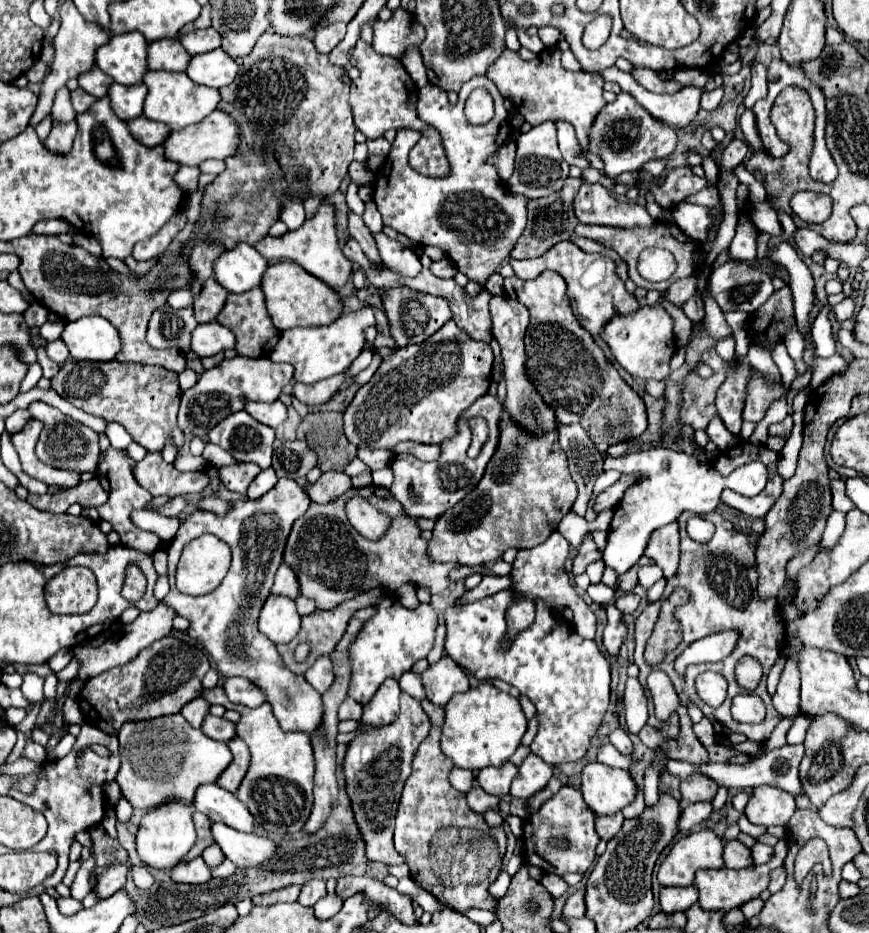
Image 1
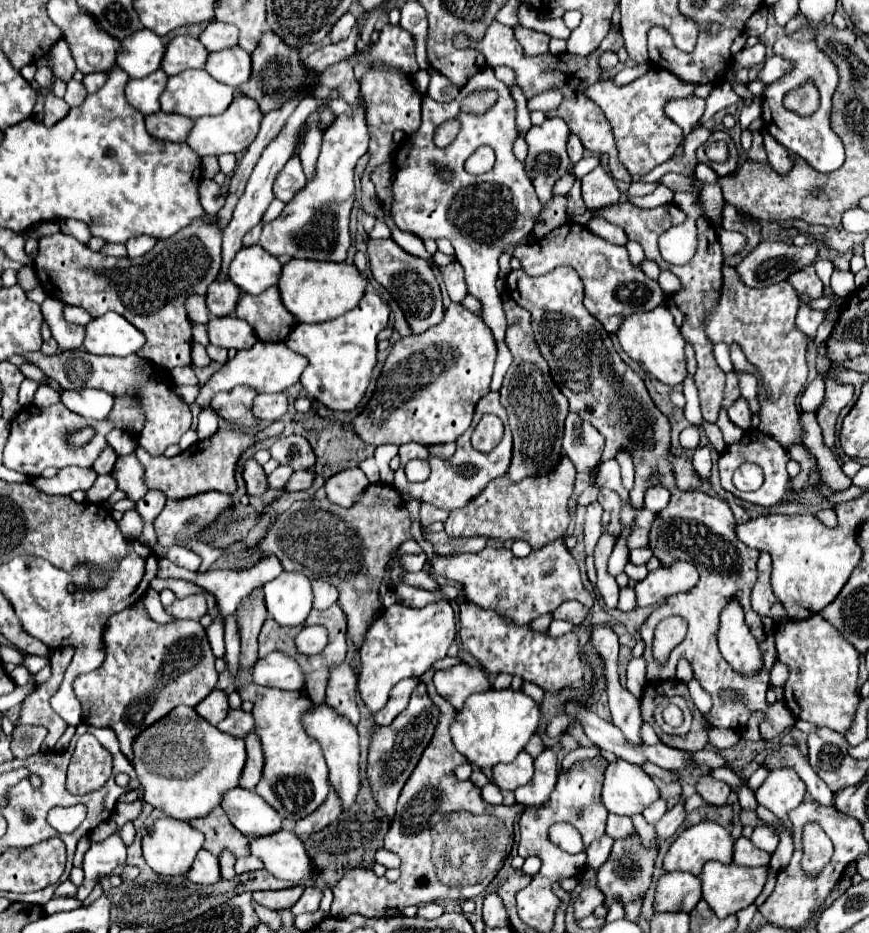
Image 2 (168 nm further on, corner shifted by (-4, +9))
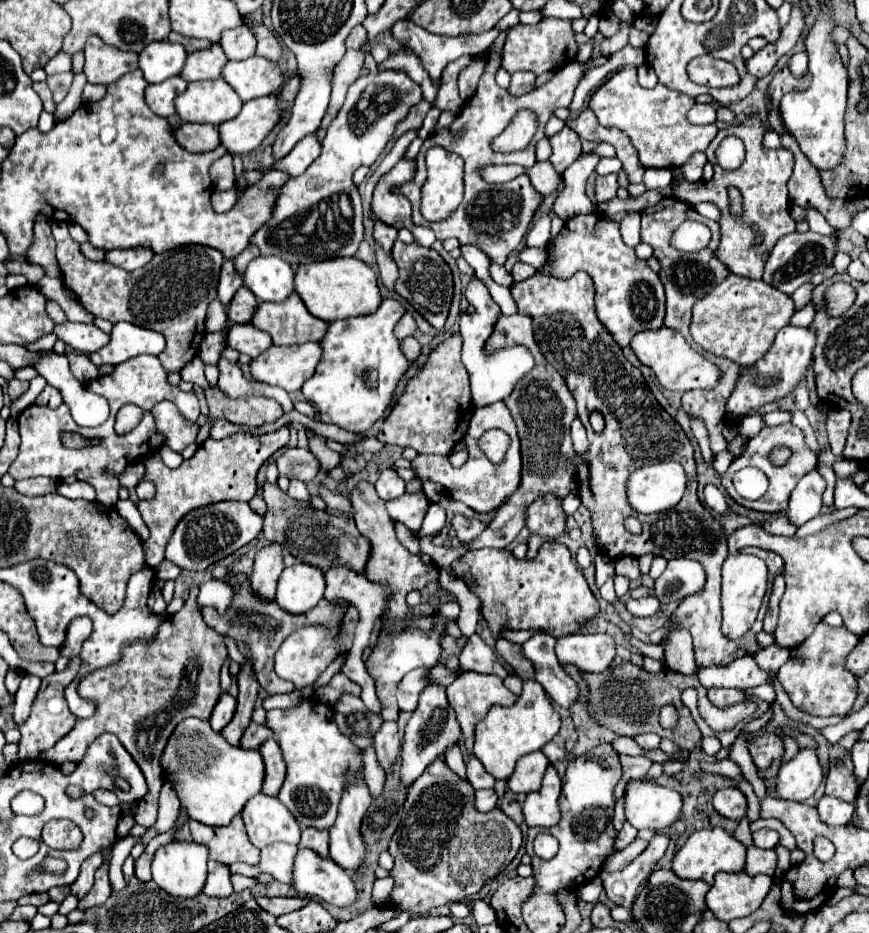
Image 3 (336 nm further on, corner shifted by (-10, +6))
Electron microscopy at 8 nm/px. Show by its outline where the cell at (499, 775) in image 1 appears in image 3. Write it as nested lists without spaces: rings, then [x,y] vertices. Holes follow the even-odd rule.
[[[531,752],[531,754],[519,758],[513,774],[507,780],[509,788],[513,792],[523,792],[523,794],[539,790],[547,766],[549,766],[549,760],[543,752]]]

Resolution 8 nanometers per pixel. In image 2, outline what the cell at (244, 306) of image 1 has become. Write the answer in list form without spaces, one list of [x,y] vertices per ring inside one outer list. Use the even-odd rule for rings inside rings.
[[[277,285],[261,295],[241,293],[235,315],[247,321],[261,341],[285,341],[291,329],[299,323],[295,315],[285,311]]]

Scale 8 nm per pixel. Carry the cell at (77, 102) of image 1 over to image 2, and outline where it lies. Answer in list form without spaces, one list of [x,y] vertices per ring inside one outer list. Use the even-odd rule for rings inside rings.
[[[71,79],[71,81],[67,83],[67,93],[65,93],[65,101],[67,101],[67,105],[75,107],[75,105],[79,105],[85,97],[87,97],[87,91],[85,91],[83,83]]]

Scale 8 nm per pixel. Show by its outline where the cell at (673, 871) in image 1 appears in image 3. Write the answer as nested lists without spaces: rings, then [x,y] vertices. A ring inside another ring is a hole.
[[[705,828],[689,836],[683,848],[675,854],[671,870],[679,878],[705,880],[707,884],[711,884],[717,872],[739,872],[743,870],[743,864],[745,864],[745,850],[743,850],[743,844],[733,834],[719,828]]]

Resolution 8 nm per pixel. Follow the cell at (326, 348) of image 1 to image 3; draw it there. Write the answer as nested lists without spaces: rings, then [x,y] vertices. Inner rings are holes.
[[[385,298],[373,314],[329,324],[325,336],[319,340],[323,356],[317,370],[301,388],[305,400],[319,410],[323,422],[337,424],[349,432],[365,432],[383,416],[397,380],[411,364],[401,354],[399,340],[393,336],[393,328],[403,314],[405,308],[397,300]]]

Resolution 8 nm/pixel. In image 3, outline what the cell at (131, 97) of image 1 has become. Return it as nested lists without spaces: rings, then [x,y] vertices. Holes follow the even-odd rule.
[[[181,76],[167,78],[165,82],[159,82],[159,84],[149,84],[145,90],[145,102],[157,116],[169,118],[171,114],[175,114],[173,98],[185,88],[187,88],[187,82]]]

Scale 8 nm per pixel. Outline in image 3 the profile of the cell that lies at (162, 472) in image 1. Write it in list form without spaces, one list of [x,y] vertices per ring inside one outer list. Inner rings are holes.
[[[283,426],[277,432],[263,434],[263,436],[251,436],[251,434],[233,434],[223,440],[207,438],[195,452],[193,458],[185,460],[179,468],[167,468],[159,456],[159,452],[151,452],[145,456],[145,476],[143,482],[151,482],[155,486],[155,496],[151,500],[139,502],[139,512],[145,520],[145,524],[151,530],[151,536],[147,542],[143,542],[145,548],[145,560],[149,566],[159,566],[163,560],[165,544],[171,536],[171,530],[175,524],[193,508],[201,508],[213,502],[221,500],[243,500],[249,502],[257,492],[257,470],[261,464],[279,448],[283,448],[289,442],[289,428]]]

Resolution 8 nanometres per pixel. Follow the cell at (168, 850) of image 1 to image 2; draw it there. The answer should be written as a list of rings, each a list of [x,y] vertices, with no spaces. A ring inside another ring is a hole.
[[[163,817],[163,819],[157,819],[153,827],[143,835],[143,859],[157,875],[165,875],[165,877],[185,875],[193,865],[197,851],[203,847],[203,841],[205,837],[197,829],[193,829],[187,821]]]

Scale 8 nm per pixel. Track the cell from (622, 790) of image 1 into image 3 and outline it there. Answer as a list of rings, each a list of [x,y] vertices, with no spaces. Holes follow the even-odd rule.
[[[629,780],[625,786],[625,818],[637,830],[669,828],[681,816],[681,798],[655,780]]]

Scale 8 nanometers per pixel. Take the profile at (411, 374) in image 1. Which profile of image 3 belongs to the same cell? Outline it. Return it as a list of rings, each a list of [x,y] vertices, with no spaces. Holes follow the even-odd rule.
[[[459,332],[439,342],[427,356],[425,366],[407,382],[405,392],[399,396],[391,414],[385,418],[377,440],[383,444],[411,446],[419,454],[449,456],[469,430],[473,416],[469,374],[461,362],[463,338]]]

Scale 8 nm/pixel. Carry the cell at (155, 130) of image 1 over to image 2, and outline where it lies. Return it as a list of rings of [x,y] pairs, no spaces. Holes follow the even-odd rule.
[[[155,113],[147,117],[147,131],[163,141],[173,143],[185,143],[189,137],[189,131],[193,129],[193,119],[177,115],[177,113]]]

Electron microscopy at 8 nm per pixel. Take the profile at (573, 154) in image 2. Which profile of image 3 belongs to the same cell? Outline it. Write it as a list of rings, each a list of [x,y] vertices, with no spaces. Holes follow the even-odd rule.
[[[581,154],[561,176],[563,176],[563,192],[557,196],[553,206],[555,214],[561,220],[571,220],[581,214],[593,214],[597,208],[585,196],[585,182],[591,176],[599,162],[597,154]]]

